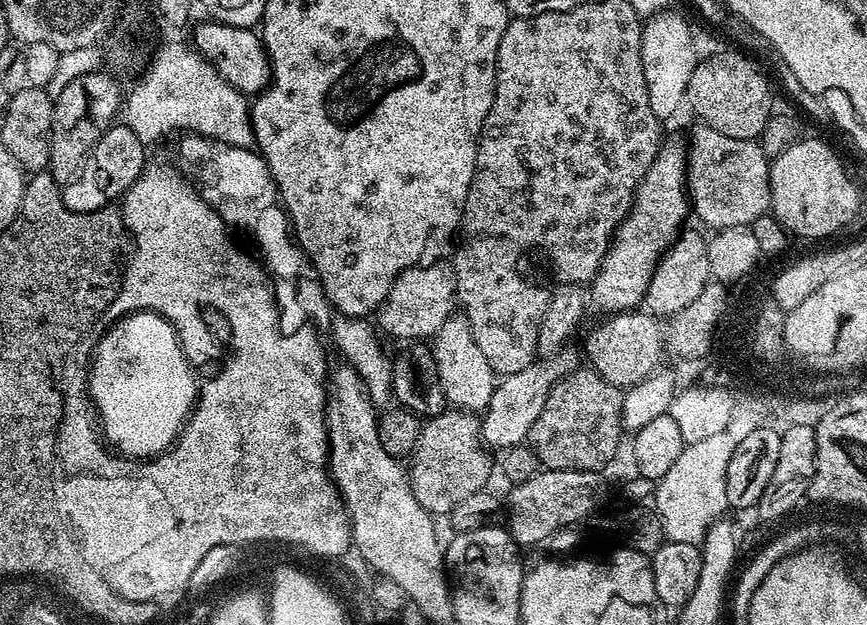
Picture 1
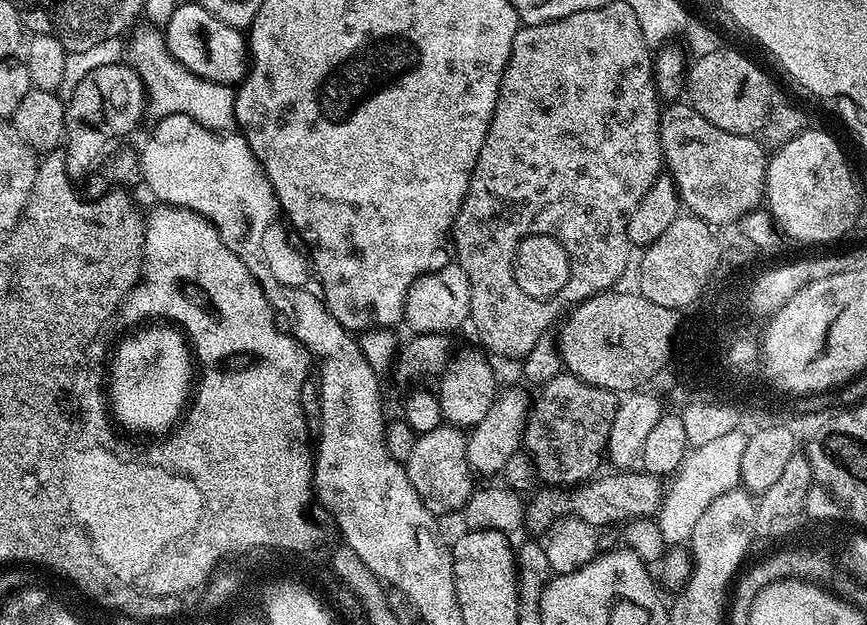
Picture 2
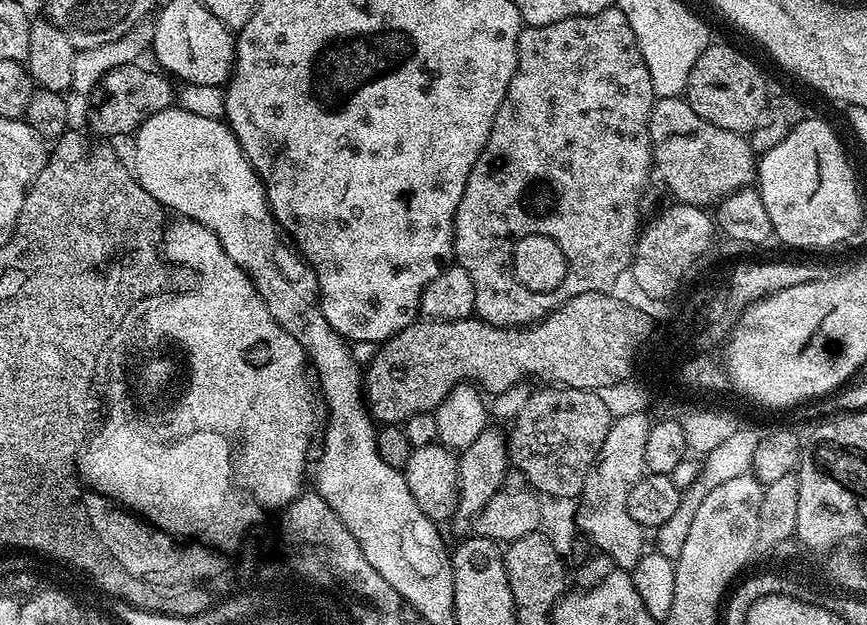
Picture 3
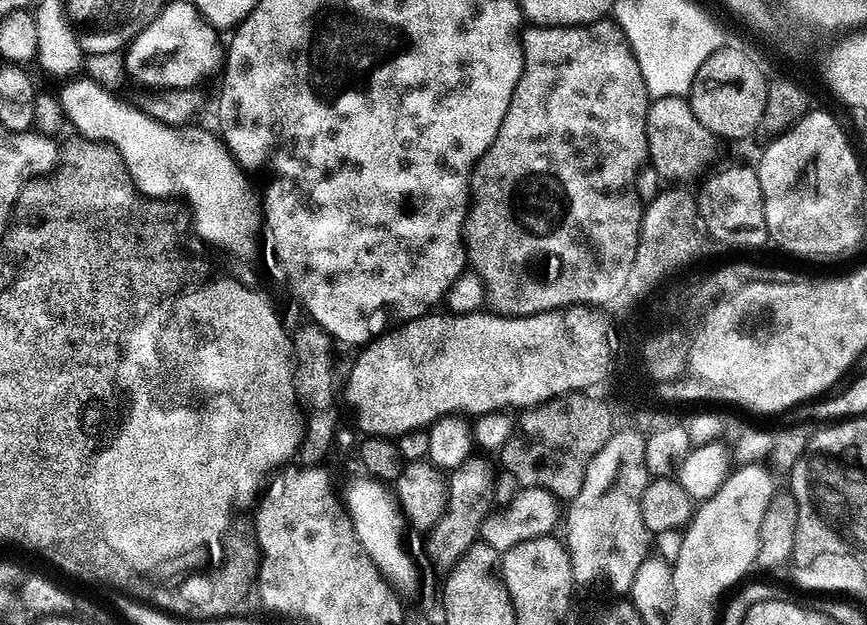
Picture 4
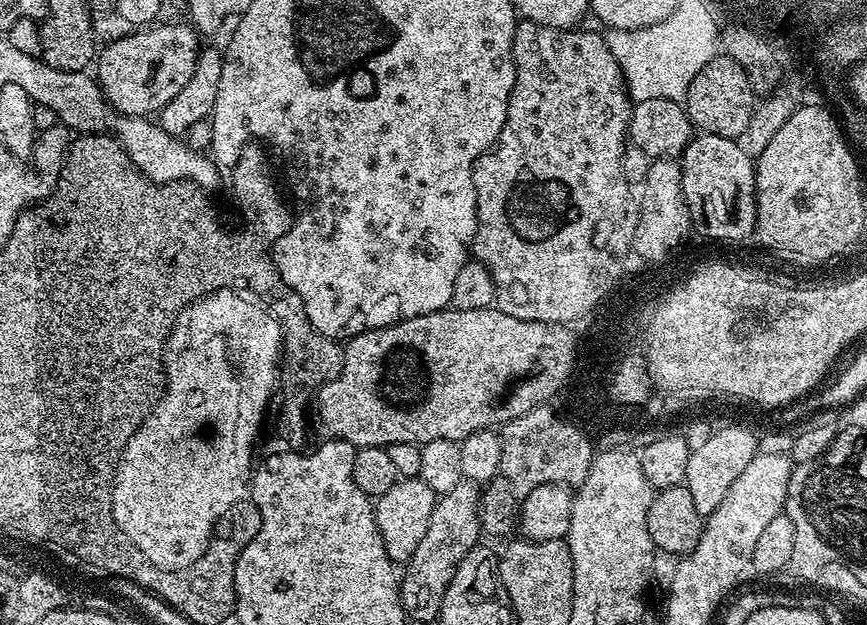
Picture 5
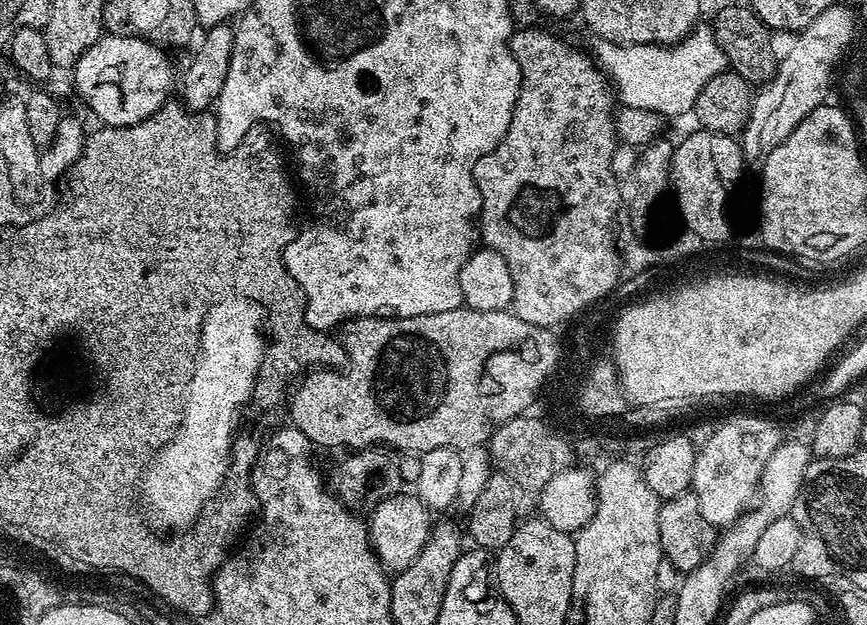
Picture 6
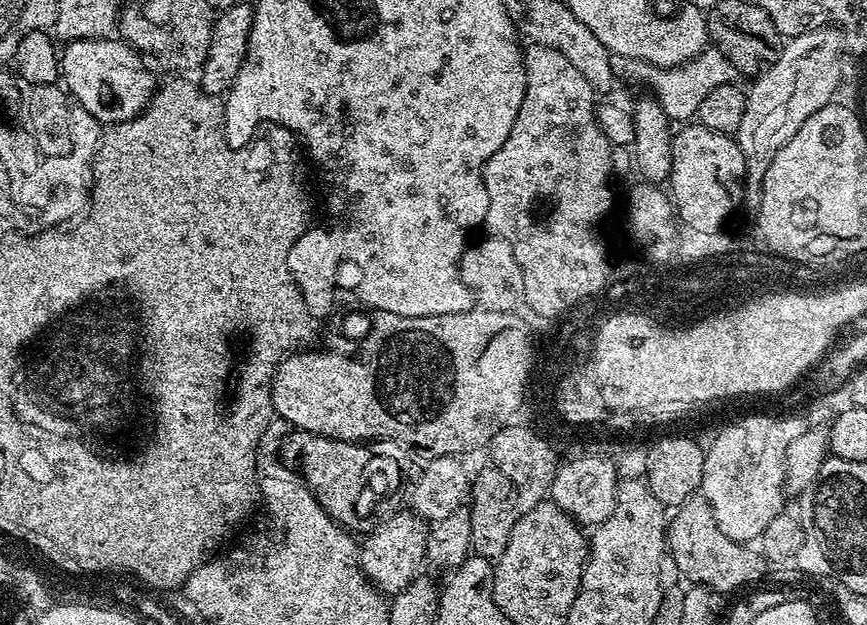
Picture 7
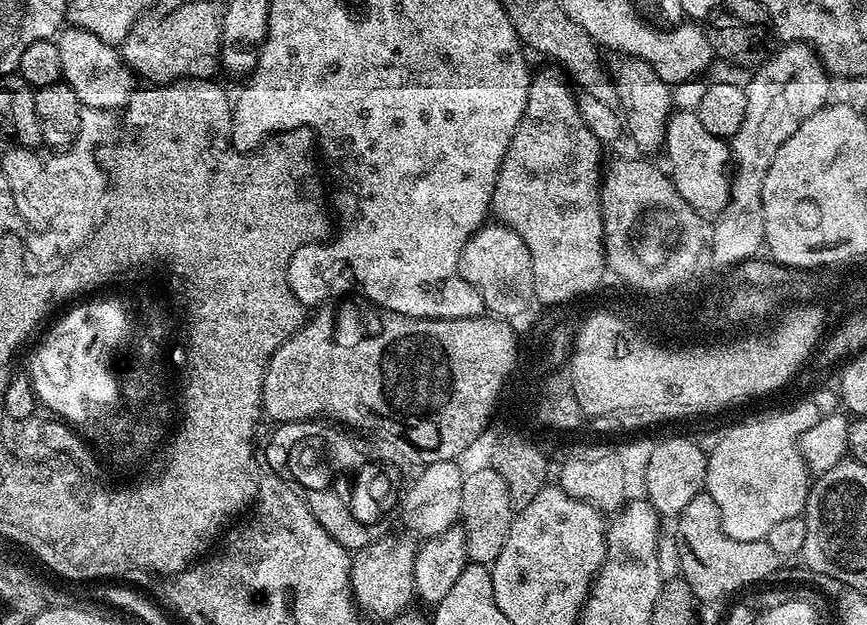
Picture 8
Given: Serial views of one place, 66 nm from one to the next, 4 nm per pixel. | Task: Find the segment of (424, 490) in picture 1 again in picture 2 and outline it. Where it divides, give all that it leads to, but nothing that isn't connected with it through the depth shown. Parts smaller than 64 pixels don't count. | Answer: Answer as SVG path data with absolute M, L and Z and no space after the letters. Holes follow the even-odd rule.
M441 426L417 435L406 461L408 477L433 517L440 518L447 512L459 513L474 491L474 473L466 462L466 436L459 428Z

